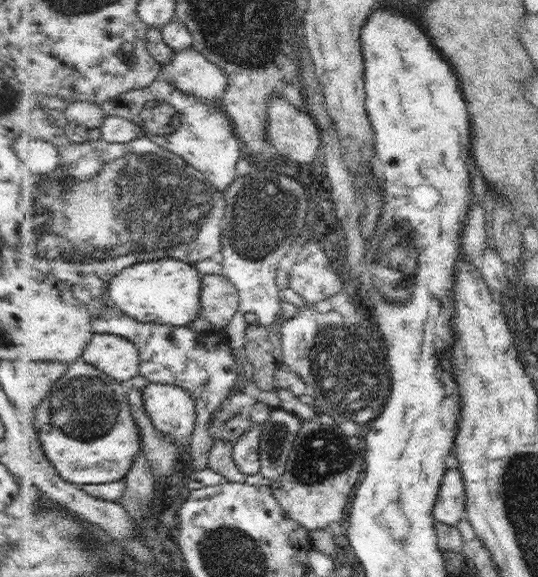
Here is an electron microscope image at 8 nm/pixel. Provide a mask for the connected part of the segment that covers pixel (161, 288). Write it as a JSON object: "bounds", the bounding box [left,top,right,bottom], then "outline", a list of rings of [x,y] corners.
{"bounds":[112,258,204,327],"outline":[[[165,258],[143,261],[113,278],[112,294],[117,305],[142,322],[191,327],[202,314],[204,280],[196,264]]]}

